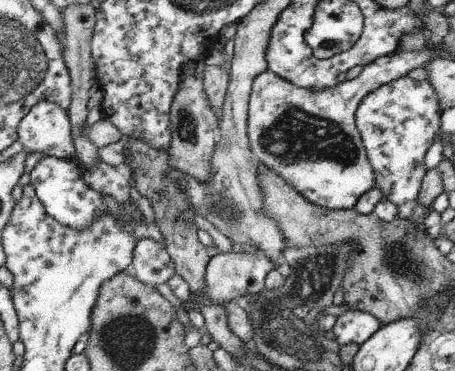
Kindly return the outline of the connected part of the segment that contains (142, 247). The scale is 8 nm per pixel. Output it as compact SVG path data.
M140 239L132 249L129 272L143 285L156 287L174 274L172 261L162 244Z

